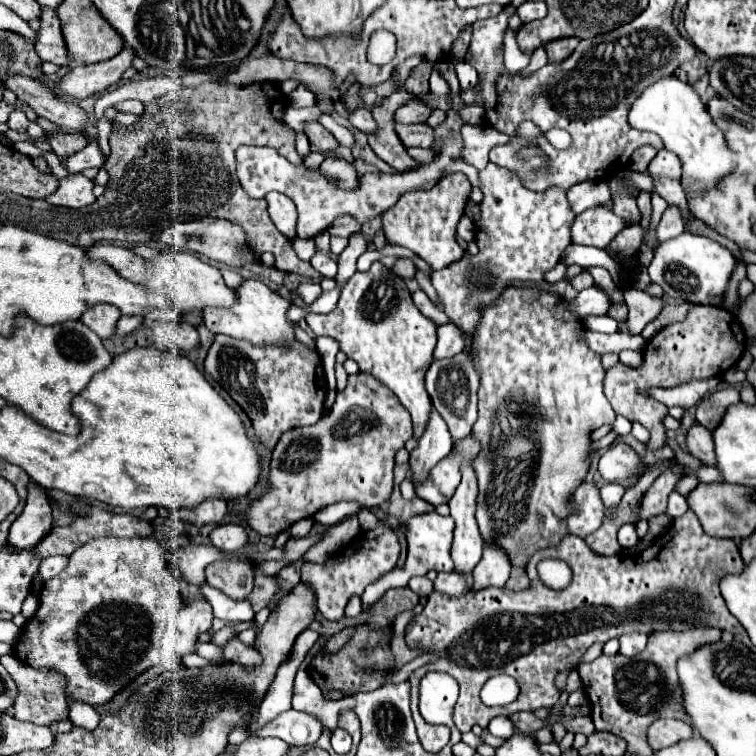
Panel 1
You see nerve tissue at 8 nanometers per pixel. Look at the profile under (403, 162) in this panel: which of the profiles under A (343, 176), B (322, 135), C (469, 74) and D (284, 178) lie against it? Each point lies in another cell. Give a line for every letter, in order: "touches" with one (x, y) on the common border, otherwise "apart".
A: apart
B: apart
C: apart
D: touches (407, 169)

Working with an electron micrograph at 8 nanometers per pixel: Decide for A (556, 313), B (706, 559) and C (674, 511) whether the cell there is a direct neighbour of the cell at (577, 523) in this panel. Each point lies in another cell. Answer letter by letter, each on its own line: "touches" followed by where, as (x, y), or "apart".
A: touches (571, 506)
B: touches (576, 535)
C: apart

